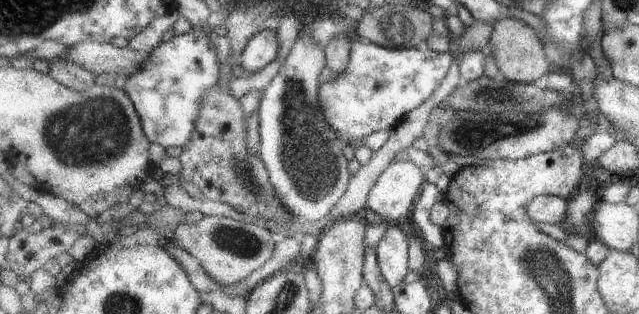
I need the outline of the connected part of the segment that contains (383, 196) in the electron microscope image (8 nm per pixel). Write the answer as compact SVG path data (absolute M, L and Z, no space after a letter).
M401 160L389 165L369 192L367 208L379 214L388 224L392 224L392 221L401 221L403 217L411 216L415 202L426 182L419 168L417 161L414 160Z

